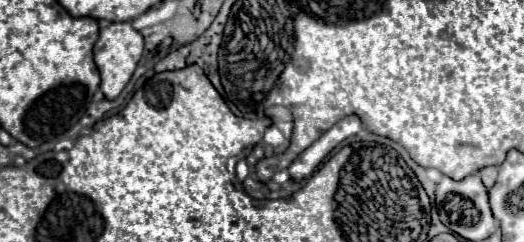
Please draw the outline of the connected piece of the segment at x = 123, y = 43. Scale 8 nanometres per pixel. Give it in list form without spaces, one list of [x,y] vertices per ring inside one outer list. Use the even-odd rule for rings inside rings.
[[[122,21],[122,23],[110,23],[108,27],[100,29],[100,37],[94,45],[94,61],[98,65],[98,71],[102,75],[100,89],[104,91],[106,99],[116,99],[124,85],[130,81],[144,49],[144,37],[140,31],[132,27],[132,21]]]

